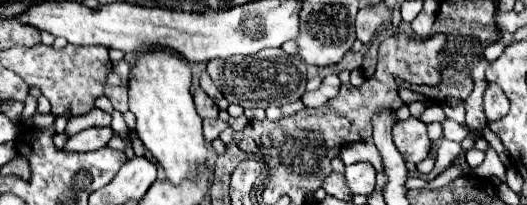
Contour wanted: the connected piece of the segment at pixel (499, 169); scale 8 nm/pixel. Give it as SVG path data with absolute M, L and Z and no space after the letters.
M489 147L485 151L483 163L479 167L472 169L471 173L485 178L497 176L501 182L506 182L506 167L502 164L496 151L492 147Z

